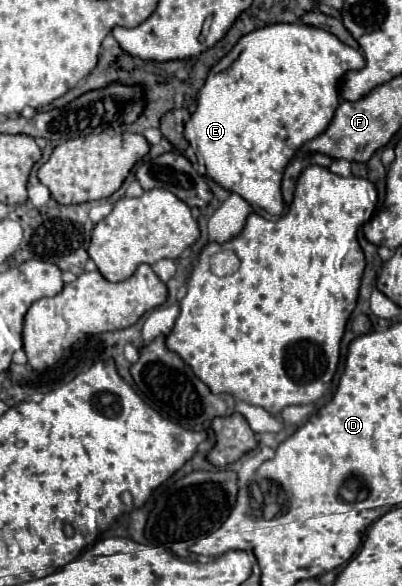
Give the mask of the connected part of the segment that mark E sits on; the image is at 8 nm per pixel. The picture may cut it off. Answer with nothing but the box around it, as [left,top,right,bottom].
[184,23,364,215]

